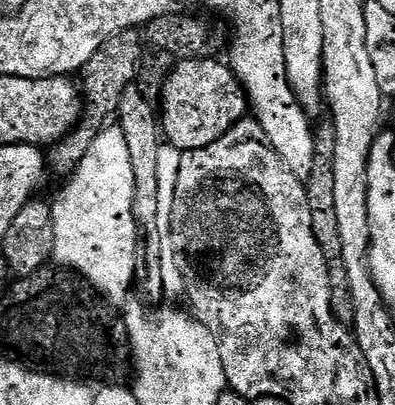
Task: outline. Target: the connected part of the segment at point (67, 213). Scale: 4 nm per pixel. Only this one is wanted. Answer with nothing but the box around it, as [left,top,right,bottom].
[51,125,139,302]

